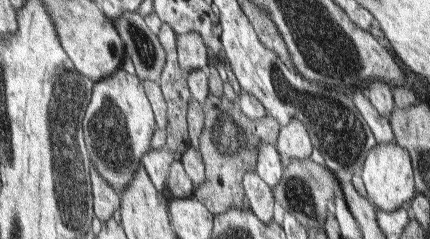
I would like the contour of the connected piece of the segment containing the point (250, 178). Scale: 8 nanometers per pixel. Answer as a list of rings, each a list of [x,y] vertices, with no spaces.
[[[246,171],[243,177],[243,190],[248,197],[250,210],[264,223],[274,219],[274,197],[271,187],[258,176],[257,171]]]

